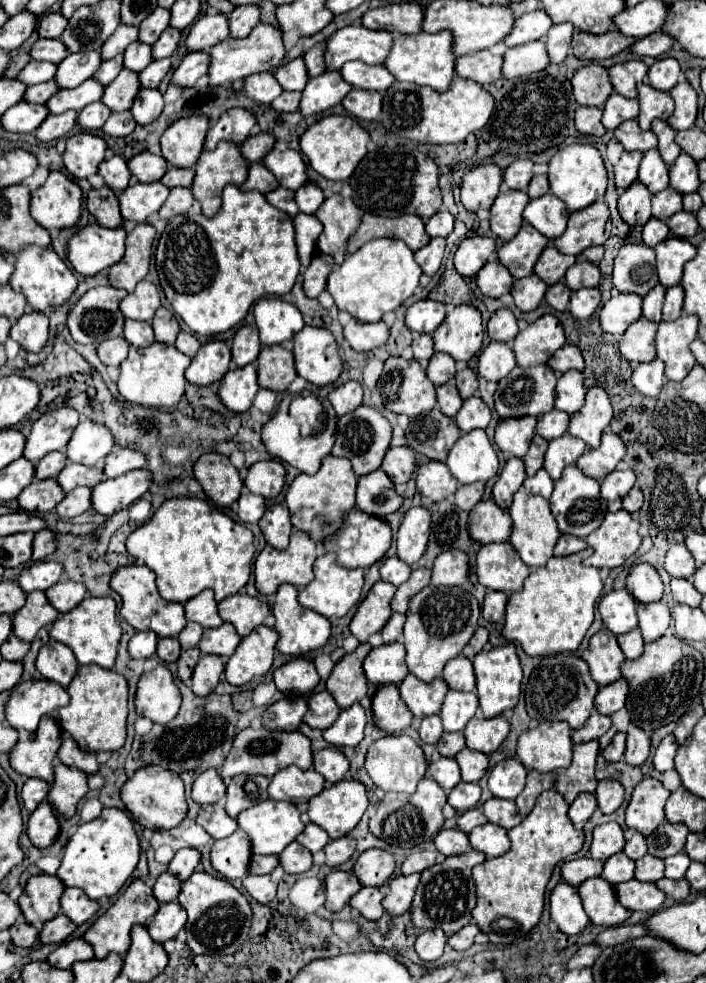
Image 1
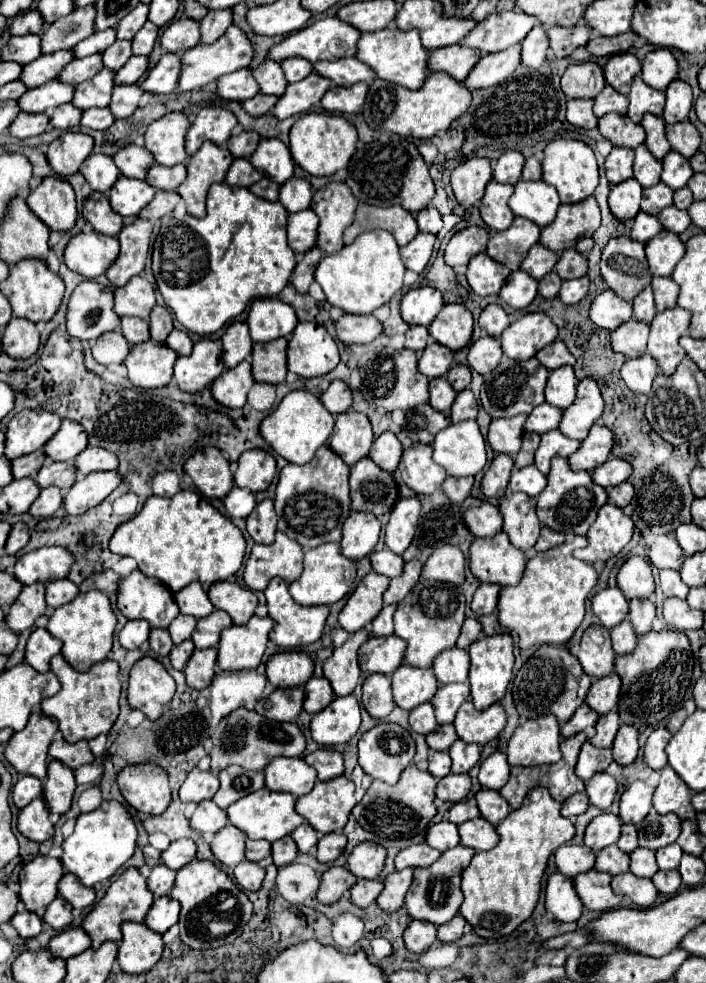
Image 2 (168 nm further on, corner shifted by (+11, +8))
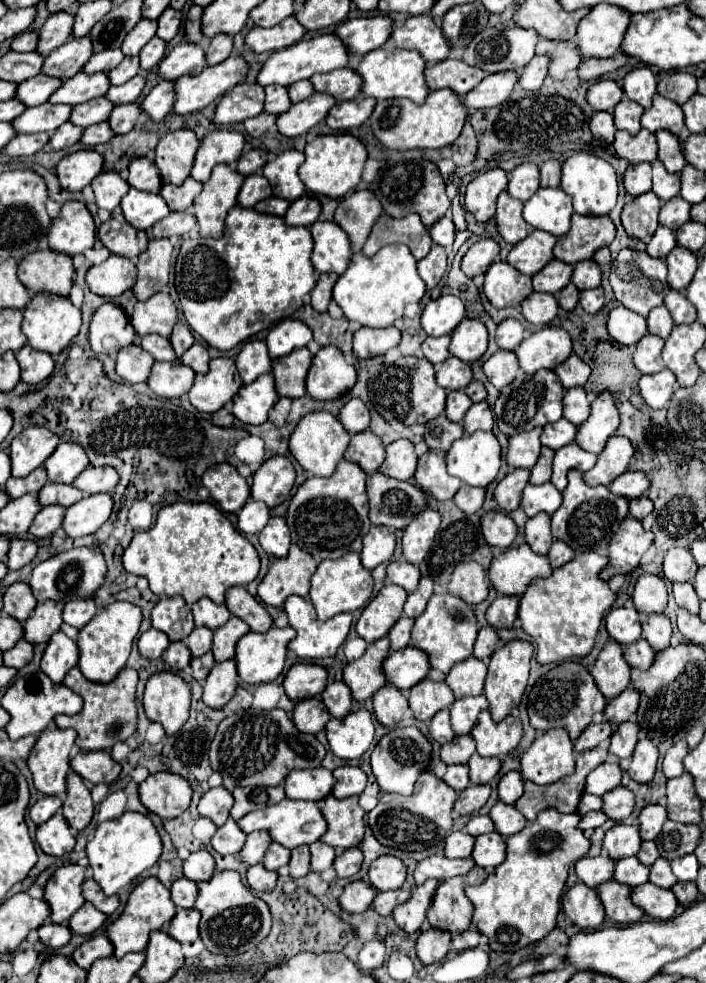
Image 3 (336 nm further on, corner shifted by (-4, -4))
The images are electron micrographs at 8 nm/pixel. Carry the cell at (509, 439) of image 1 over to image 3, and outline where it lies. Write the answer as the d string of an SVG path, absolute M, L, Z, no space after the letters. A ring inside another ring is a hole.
M541 428L511 436L507 450L507 464L511 468L533 468L541 450L539 436L541 436Z

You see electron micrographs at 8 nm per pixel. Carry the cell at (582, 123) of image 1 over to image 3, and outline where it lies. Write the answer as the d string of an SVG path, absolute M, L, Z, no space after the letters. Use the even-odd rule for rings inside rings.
M595 112L593 118L591 118L591 124L589 124L593 136L597 140L605 140L605 142L613 142L613 136L615 136L615 124L613 124L613 116L611 112Z

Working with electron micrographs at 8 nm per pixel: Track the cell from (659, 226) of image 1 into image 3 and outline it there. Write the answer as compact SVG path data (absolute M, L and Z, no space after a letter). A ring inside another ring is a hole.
M659 226L657 232L653 234L651 242L647 244L647 254L651 254L653 258L665 258L675 246L677 246L675 234L669 228Z

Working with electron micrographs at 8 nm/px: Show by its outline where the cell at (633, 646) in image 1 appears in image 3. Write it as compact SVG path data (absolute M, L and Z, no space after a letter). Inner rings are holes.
M639 640L635 644L629 644L625 646L625 662L631 666L631 668L639 668L639 670L647 670L651 664L653 664L653 658L655 658L655 652L653 648L647 644L647 640Z

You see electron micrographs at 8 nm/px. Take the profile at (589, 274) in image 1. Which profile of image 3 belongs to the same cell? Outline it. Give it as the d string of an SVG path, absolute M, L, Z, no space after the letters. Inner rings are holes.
M583 260L583 262L575 264L571 282L579 290L599 288L601 286L601 268L599 268L599 264L595 264L595 260Z

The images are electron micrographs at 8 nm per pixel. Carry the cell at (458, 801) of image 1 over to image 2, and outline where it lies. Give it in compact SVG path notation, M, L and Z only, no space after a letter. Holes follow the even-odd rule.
M448 774L438 780L436 796L444 802L460 802L470 792L472 782L468 774Z

